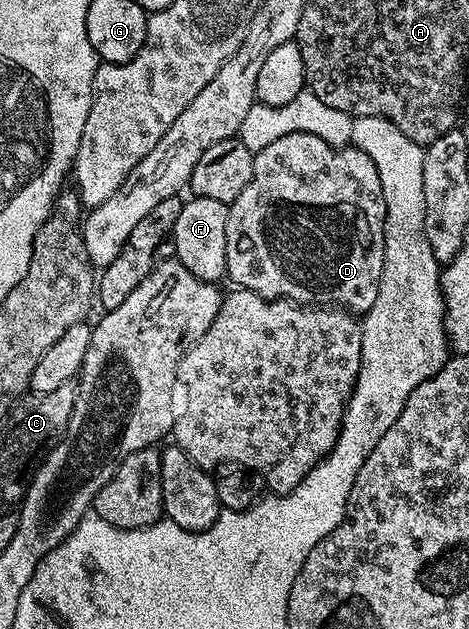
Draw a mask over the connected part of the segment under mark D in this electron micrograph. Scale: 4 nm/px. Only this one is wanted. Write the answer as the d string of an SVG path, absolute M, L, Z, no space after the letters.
M292 132L255 152L252 160L252 180L238 193L236 200L228 204L226 221L226 265L227 278L233 279L236 287L258 293L263 299L290 299L301 305L335 305L353 313L366 313L378 297L378 289L384 272L384 222L386 201L382 193L382 181L374 161L365 151L355 145L332 146L310 132Z

